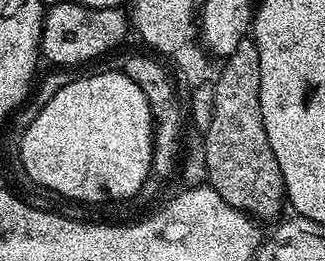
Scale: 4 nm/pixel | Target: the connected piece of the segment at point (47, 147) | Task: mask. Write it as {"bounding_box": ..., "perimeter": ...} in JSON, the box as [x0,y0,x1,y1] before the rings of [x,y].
{"bounding_box":[19,70,155,200],"perimeter":[[[121,70],[115,72],[99,72],[96,76],[83,76],[80,80],[71,80],[68,84],[63,84],[47,101],[43,104],[43,109],[31,120],[31,125],[23,132],[23,141],[19,144],[19,160],[23,163],[23,168],[27,171],[27,176],[35,184],[51,188],[55,192],[60,192],[63,196],[68,196],[71,200],[95,200],[98,196],[103,196],[108,192],[115,200],[127,200],[130,196],[135,196],[140,191],[144,191],[147,176],[151,173],[151,151],[155,141],[153,139],[153,121],[151,118],[151,107],[141,94],[141,90],[131,79]]]}

